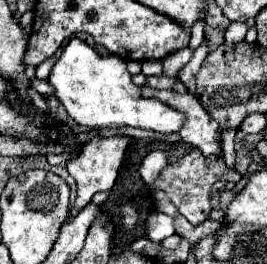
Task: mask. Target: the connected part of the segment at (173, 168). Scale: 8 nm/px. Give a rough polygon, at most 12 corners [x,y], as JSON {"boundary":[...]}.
{"boundary":[[193,149],[163,169],[149,189],[163,189],[177,211],[201,225],[217,181],[241,173]]}

